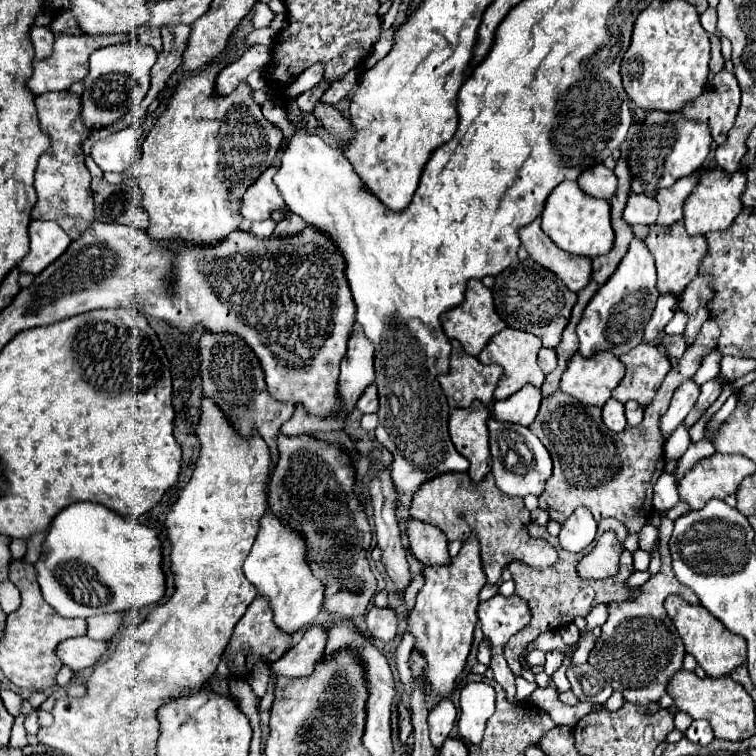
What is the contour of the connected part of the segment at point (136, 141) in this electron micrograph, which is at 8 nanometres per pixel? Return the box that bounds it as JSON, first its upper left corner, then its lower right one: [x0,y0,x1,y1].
[93,124,143,172]

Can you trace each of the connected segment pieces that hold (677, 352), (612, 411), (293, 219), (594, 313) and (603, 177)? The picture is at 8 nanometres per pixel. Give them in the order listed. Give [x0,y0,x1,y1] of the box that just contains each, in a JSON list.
[[661,334,685,358],[603,400,627,432],[273,208,307,238],[577,238,659,356],[577,164,617,200]]

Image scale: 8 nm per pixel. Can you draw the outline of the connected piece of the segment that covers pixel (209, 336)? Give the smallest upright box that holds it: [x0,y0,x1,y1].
[199,330,293,464]

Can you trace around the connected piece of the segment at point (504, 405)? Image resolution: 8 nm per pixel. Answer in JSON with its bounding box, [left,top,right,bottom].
[493,384,543,426]

